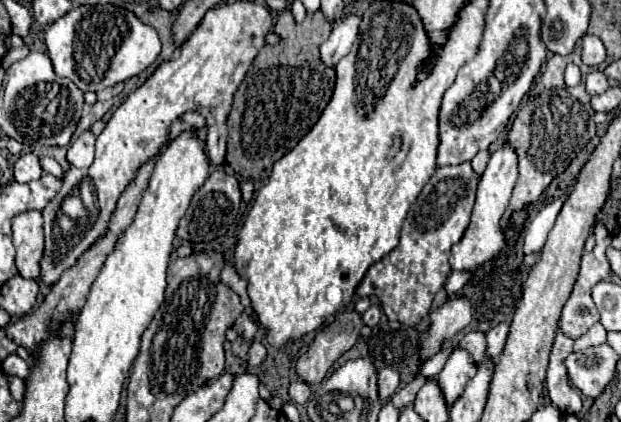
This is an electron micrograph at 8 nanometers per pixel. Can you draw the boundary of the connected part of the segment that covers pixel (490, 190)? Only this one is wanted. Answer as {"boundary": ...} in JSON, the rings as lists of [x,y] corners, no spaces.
{"boundary":[[[502,143],[490,155],[490,161],[488,161],[488,165],[486,165],[486,169],[482,173],[470,225],[468,225],[462,241],[452,247],[452,255],[450,255],[452,271],[474,271],[476,267],[484,265],[494,255],[498,255],[498,251],[504,247],[504,233],[502,233],[498,221],[500,221],[500,217],[502,217],[502,213],[504,213],[504,209],[508,205],[512,187],[516,183],[516,175],[518,175],[516,151],[512,151],[512,147],[508,147],[508,143]]]}

